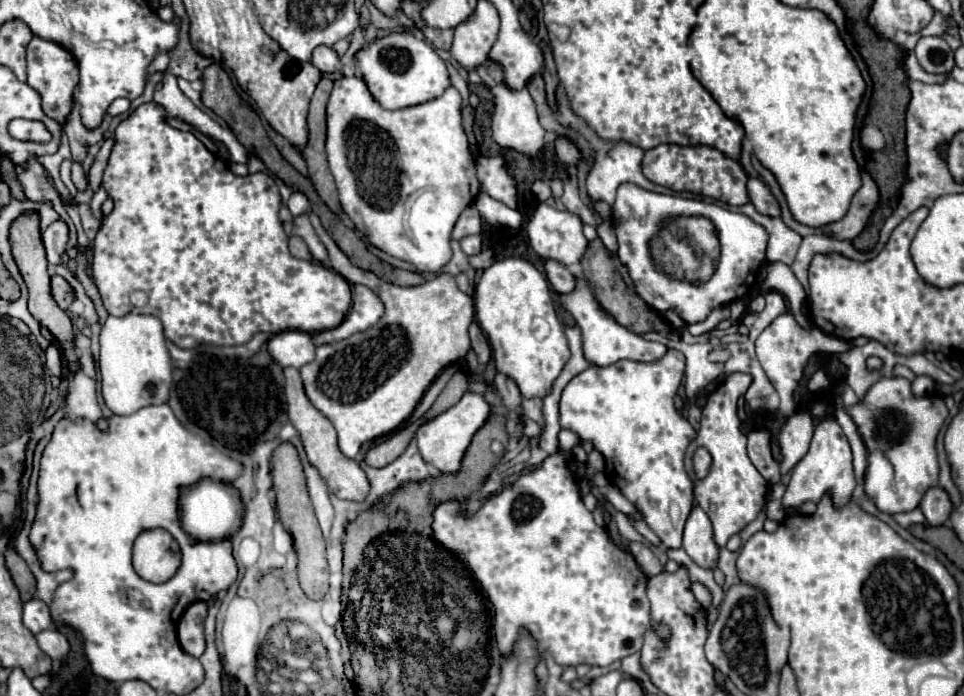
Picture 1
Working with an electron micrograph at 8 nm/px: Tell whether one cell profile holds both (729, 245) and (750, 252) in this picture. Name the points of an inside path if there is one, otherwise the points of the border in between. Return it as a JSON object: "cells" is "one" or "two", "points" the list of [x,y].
{"cells":"one","points":[[741,244]]}

